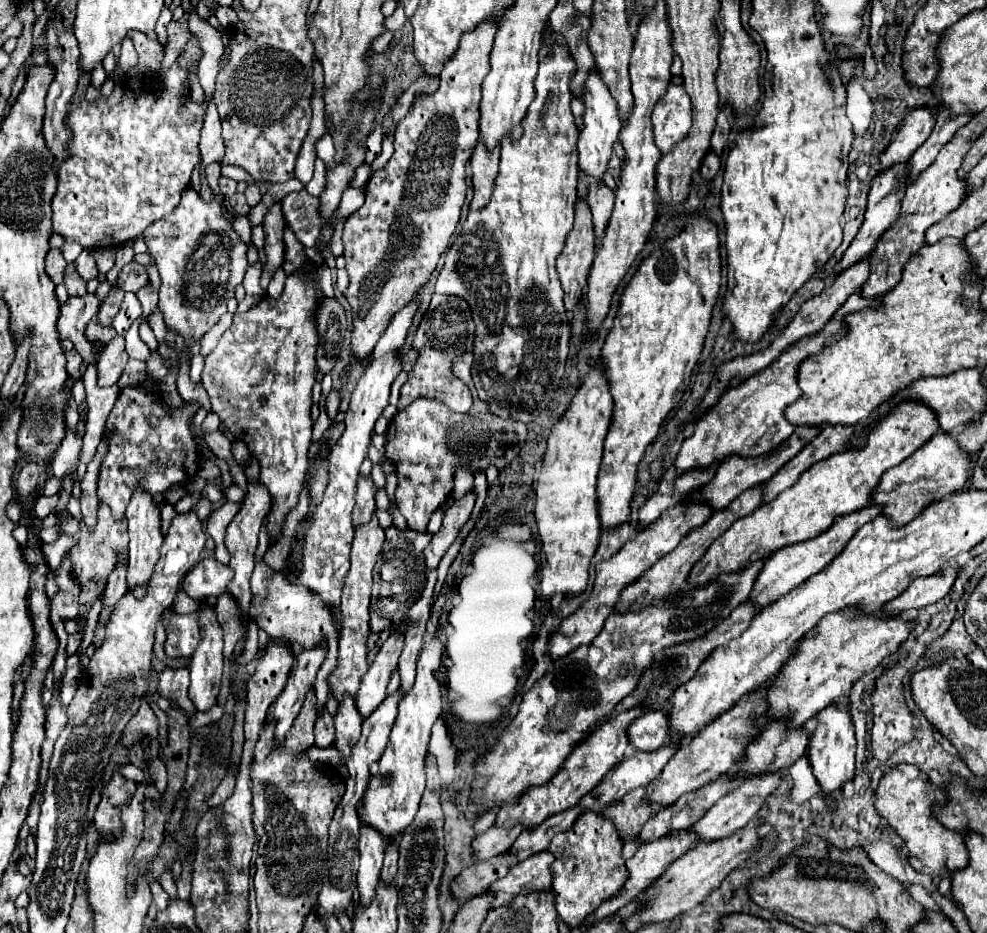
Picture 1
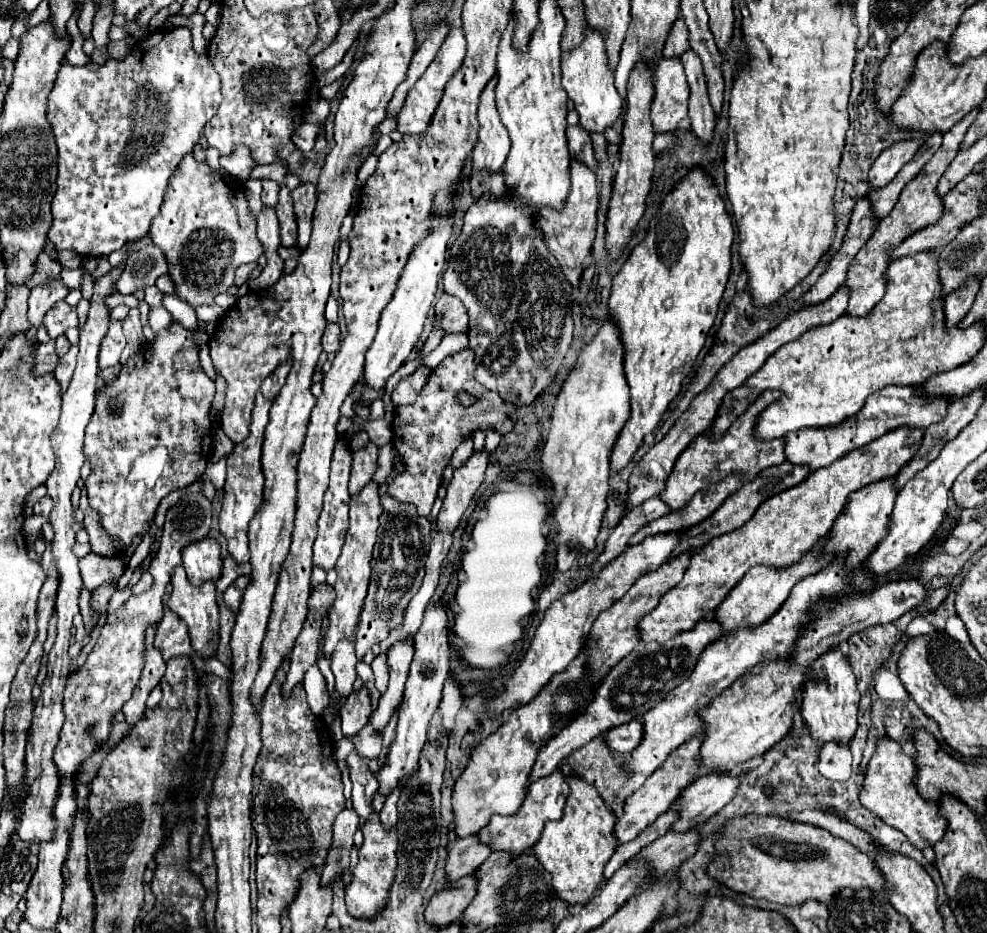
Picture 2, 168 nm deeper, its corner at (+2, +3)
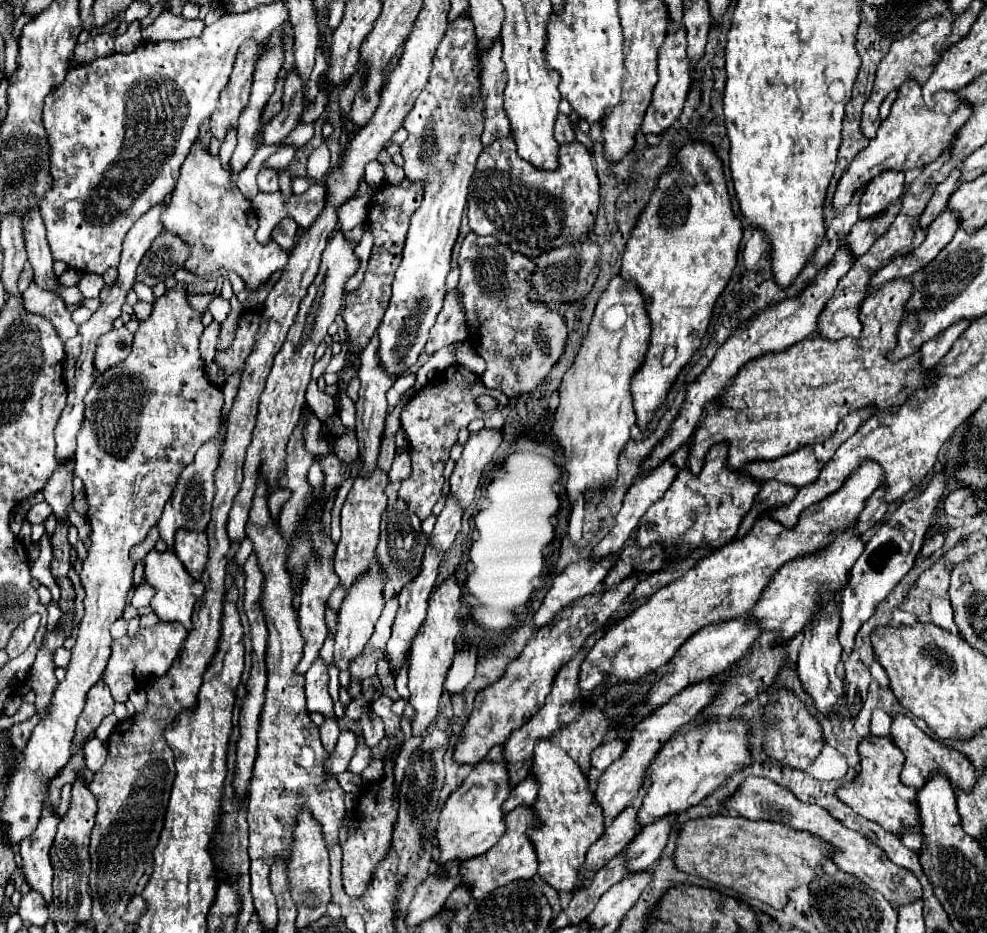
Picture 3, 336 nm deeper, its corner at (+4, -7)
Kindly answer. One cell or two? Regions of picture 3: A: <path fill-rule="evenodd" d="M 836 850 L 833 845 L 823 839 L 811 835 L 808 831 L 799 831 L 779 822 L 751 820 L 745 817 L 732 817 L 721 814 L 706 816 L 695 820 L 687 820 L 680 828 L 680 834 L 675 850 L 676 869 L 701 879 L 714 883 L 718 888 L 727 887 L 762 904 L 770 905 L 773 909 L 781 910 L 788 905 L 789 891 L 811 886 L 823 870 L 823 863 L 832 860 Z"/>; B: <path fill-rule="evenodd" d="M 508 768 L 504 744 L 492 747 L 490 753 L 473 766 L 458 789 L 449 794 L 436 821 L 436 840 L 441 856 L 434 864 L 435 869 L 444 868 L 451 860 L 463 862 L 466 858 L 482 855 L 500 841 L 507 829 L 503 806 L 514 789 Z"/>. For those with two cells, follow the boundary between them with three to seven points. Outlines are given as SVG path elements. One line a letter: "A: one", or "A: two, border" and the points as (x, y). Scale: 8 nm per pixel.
A: one
B: one

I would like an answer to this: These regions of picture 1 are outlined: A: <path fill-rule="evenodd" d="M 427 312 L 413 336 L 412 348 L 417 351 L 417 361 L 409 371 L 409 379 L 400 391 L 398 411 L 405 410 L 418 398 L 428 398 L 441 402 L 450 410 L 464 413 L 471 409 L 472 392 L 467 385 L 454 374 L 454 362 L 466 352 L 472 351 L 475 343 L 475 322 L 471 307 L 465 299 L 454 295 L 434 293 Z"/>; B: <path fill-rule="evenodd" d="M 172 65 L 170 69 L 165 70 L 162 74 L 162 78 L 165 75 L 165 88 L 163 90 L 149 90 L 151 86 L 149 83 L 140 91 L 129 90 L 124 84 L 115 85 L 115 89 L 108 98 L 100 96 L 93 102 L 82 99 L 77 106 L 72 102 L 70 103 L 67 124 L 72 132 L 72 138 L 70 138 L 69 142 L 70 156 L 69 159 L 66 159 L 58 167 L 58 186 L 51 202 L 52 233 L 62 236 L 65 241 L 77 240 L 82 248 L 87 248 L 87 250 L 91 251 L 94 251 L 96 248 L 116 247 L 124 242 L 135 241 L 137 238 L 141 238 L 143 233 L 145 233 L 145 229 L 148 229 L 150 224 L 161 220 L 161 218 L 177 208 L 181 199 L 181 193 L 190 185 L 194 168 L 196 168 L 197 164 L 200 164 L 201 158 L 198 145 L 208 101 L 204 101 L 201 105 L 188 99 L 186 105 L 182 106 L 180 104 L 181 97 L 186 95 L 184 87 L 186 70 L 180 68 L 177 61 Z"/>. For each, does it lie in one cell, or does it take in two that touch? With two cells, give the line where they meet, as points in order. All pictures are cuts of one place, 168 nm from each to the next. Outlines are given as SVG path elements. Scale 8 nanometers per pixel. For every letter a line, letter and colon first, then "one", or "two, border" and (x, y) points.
A: one
B: one

